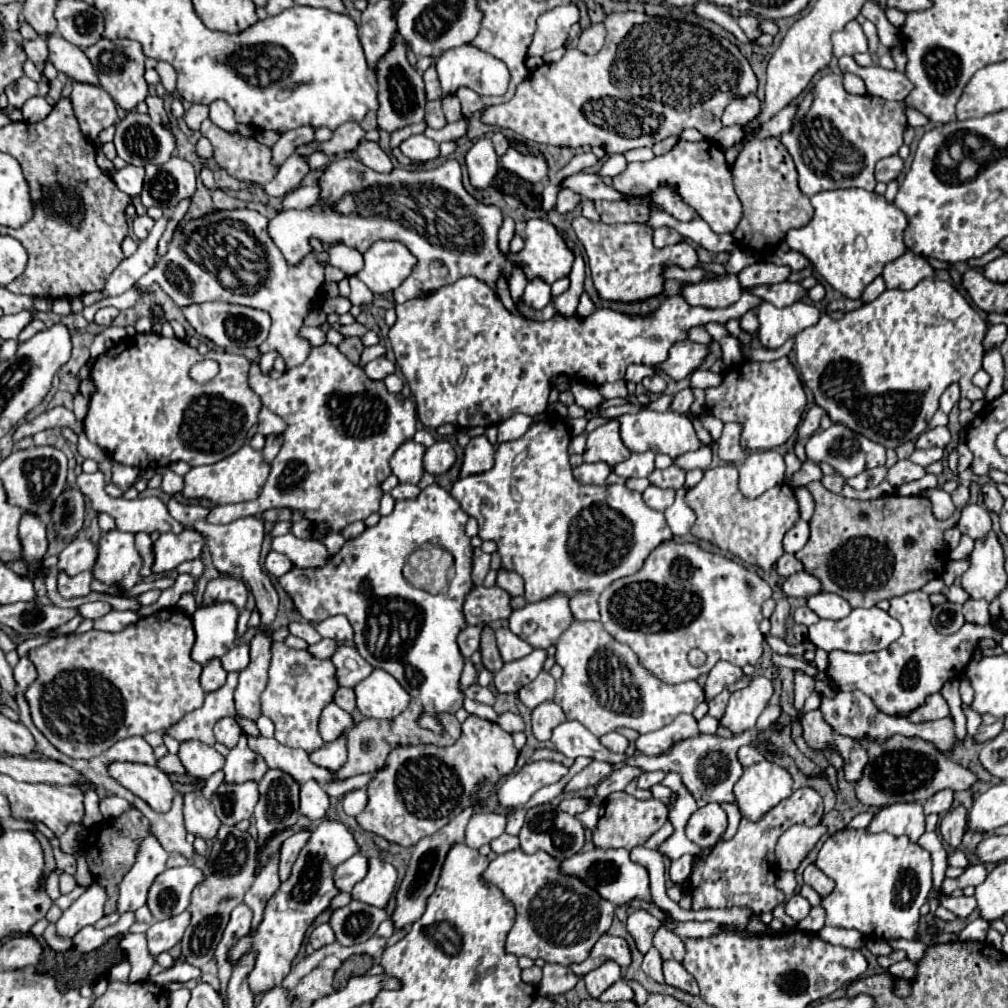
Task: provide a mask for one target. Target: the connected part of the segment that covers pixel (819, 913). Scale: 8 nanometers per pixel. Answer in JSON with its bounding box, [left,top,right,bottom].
[797,907,825,934]

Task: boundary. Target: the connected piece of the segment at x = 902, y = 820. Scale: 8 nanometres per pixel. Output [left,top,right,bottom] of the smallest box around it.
[871,803,925,843]

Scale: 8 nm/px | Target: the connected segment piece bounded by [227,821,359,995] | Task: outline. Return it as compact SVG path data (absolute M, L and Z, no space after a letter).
M321 821L319 827L311 833L307 845L301 849L291 869L289 879L283 881L277 893L267 901L263 921L259 923L259 927L241 937L227 953L231 965L237 965L243 955L249 953L255 955L255 965L247 975L249 989L255 995L265 993L267 989L279 985L287 977L287 973L291 971L291 963L297 957L301 943L305 939L305 931L323 911L329 909L333 897L339 893L339 889L333 883L335 869L343 861L353 857L357 851L359 851L357 841L341 821Z

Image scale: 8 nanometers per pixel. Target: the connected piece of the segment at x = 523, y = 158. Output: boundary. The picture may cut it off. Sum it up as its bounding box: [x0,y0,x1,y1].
[499,147,547,183]

